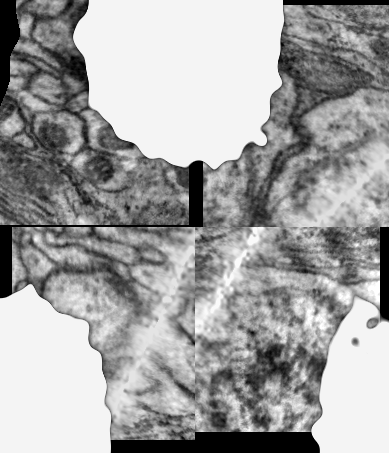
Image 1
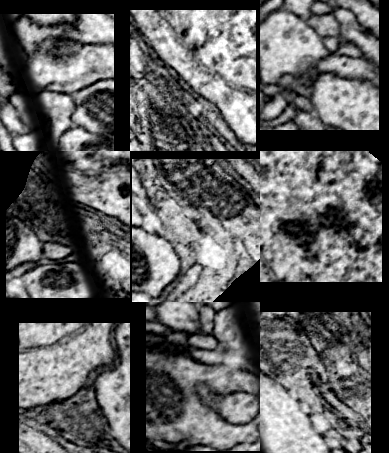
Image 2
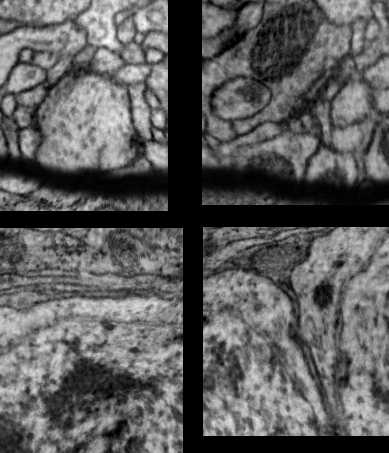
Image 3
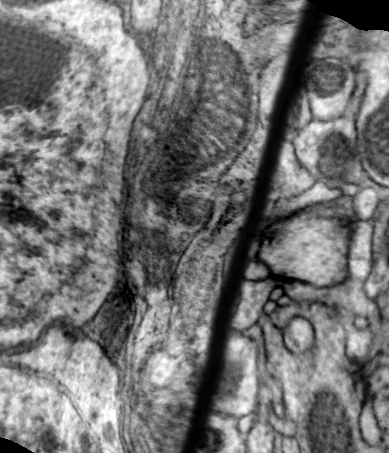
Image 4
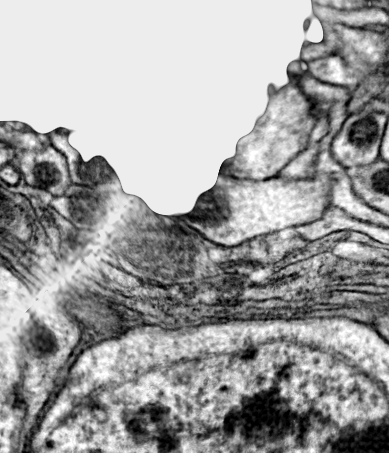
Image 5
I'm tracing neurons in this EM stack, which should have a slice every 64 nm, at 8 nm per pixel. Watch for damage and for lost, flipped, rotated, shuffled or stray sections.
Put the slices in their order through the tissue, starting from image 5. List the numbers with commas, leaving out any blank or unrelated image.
5, 3, 1, 2, 4

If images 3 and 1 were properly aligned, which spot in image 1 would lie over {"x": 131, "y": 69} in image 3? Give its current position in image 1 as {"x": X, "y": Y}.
{"x": 46, "y": 258}

